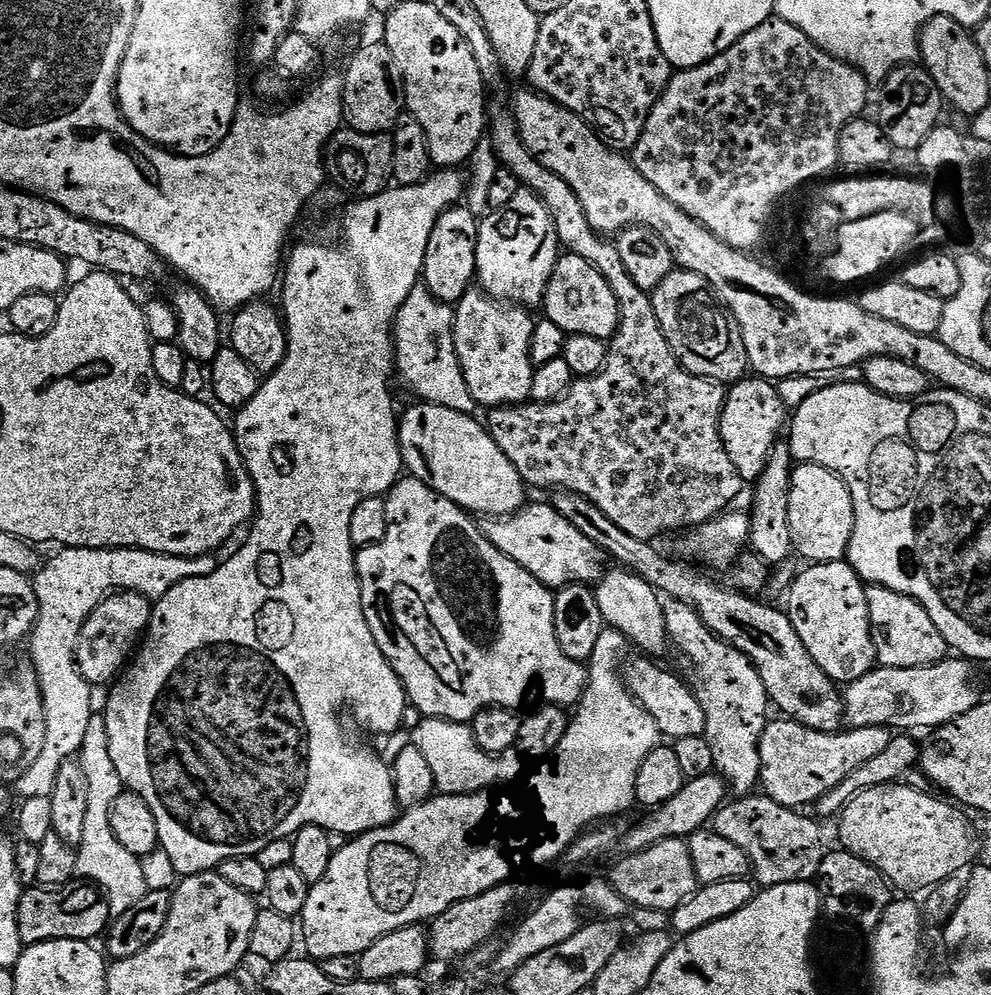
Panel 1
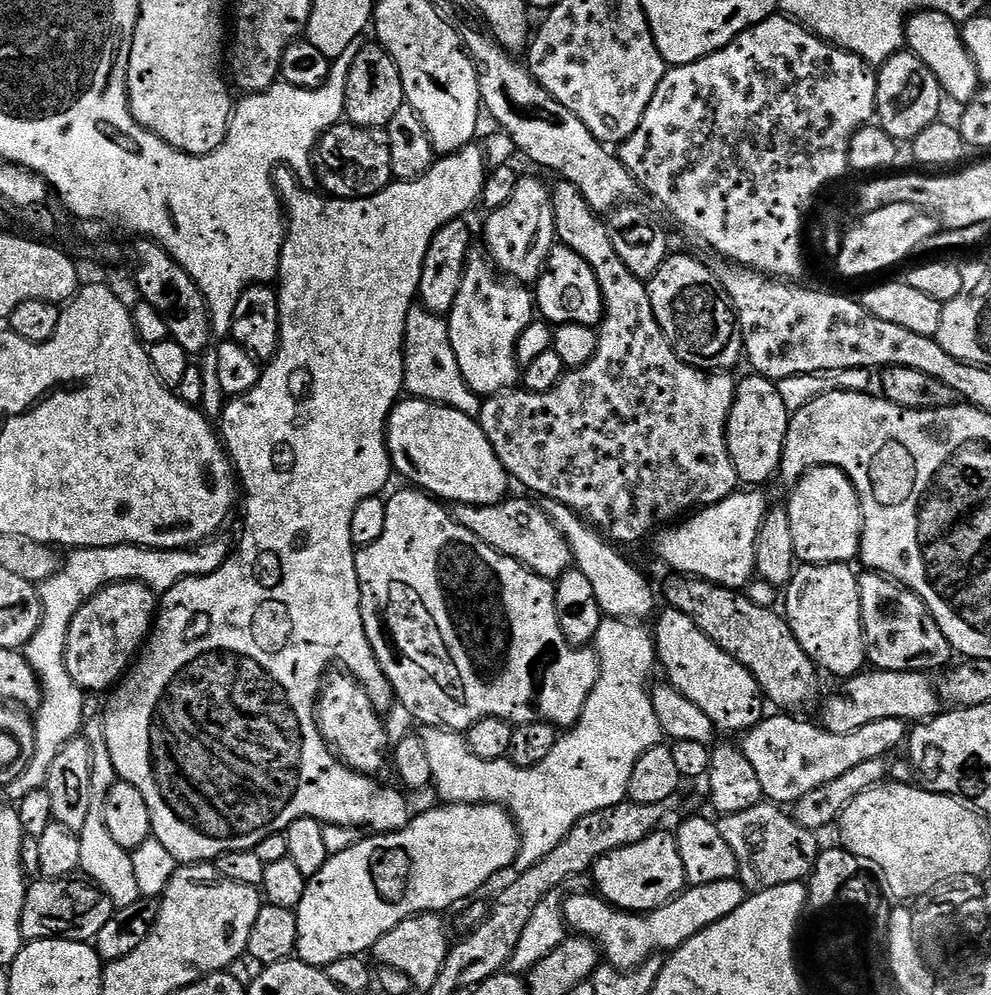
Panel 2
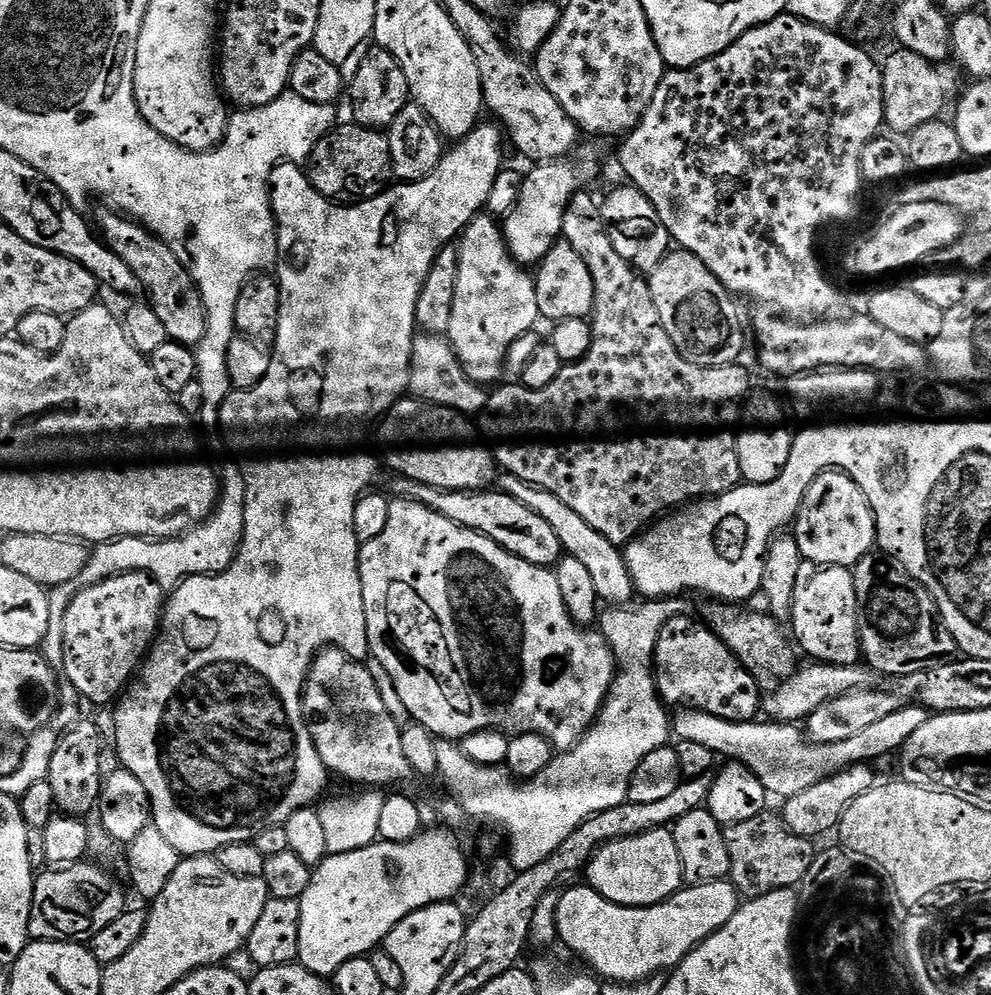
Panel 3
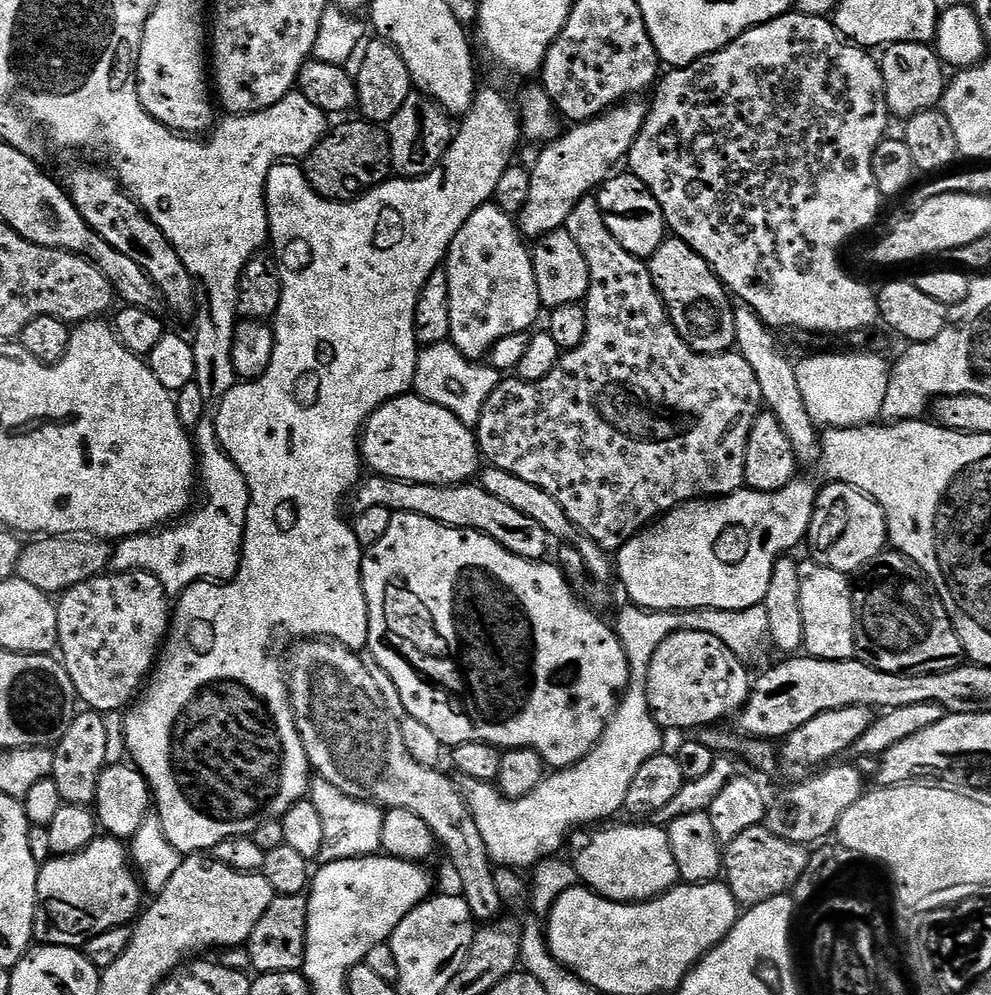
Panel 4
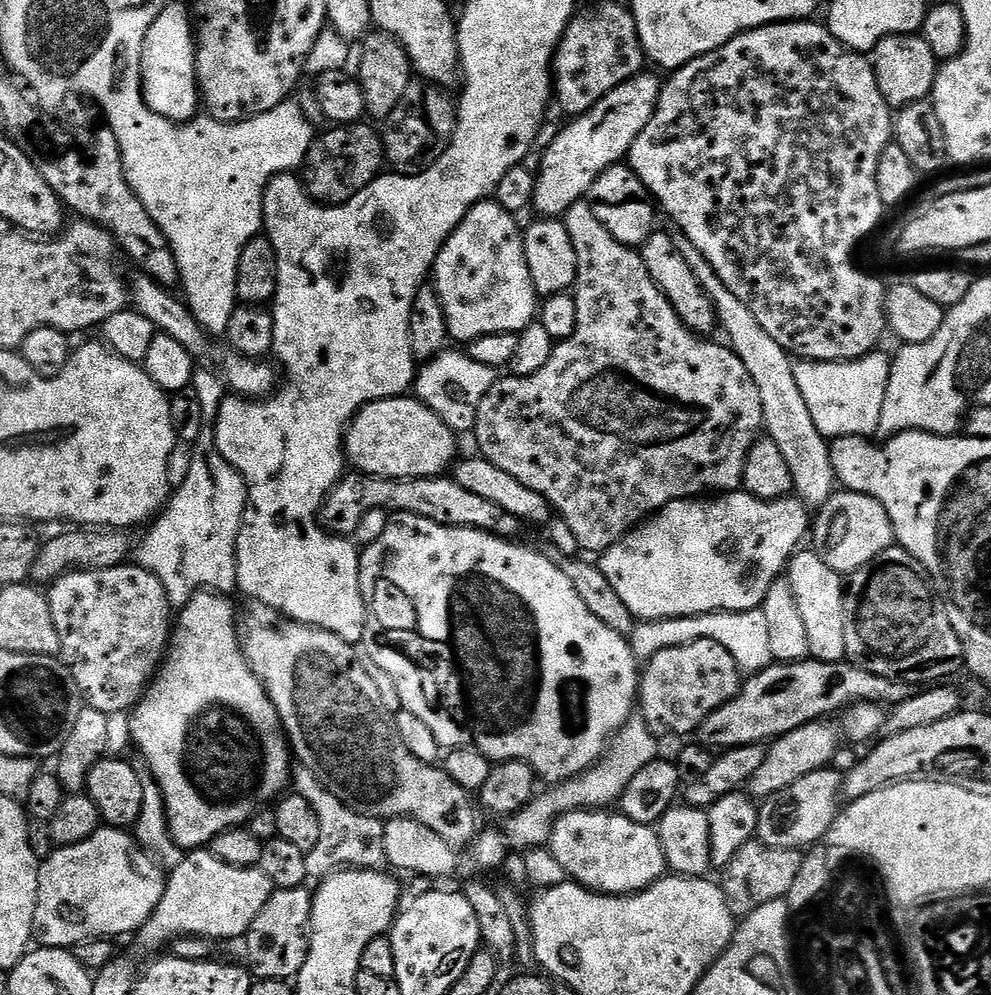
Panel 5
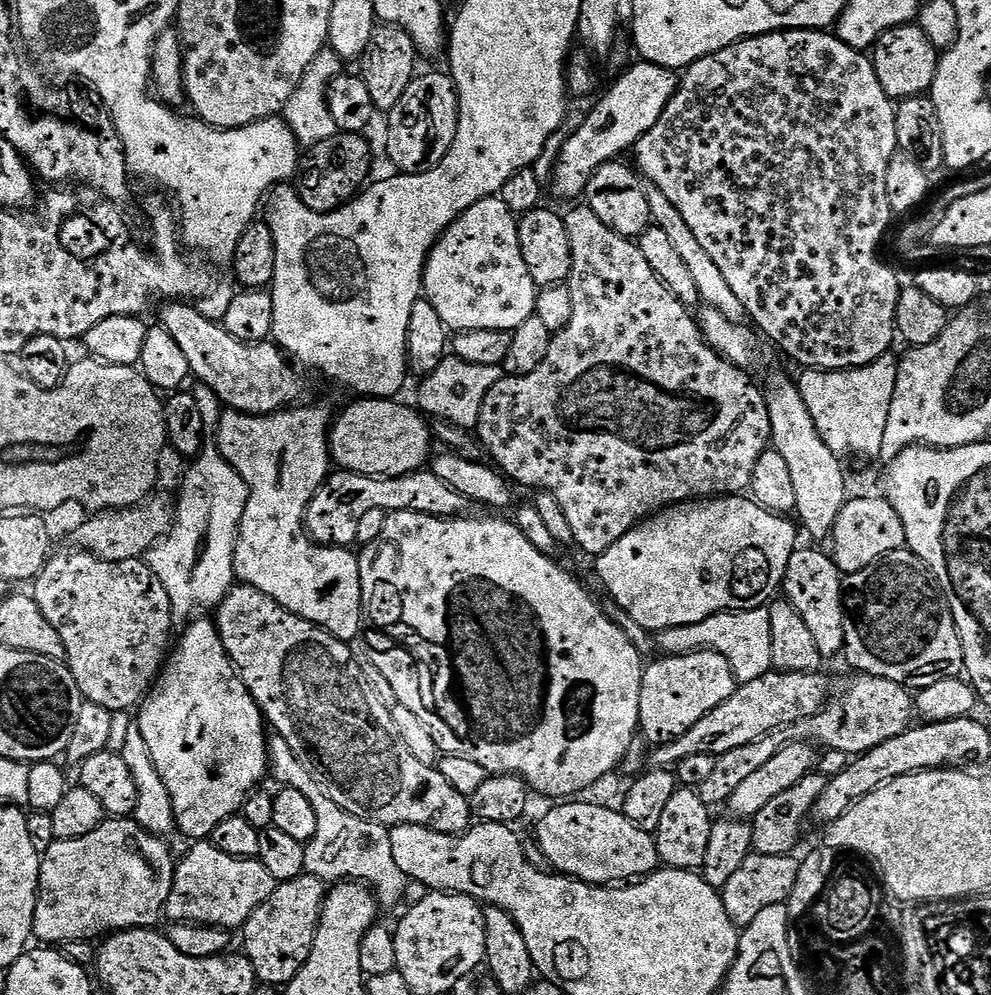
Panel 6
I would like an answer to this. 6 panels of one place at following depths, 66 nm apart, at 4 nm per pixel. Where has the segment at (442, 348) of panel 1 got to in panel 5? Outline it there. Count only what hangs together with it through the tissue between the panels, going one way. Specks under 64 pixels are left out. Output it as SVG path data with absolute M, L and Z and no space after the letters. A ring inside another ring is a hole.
M445 350L433 360L427 361L417 371L414 381L415 399L421 400L427 408L434 410L446 422L446 426L457 434L471 433L476 427L478 406L482 398L496 385L497 369L474 364L463 351Z

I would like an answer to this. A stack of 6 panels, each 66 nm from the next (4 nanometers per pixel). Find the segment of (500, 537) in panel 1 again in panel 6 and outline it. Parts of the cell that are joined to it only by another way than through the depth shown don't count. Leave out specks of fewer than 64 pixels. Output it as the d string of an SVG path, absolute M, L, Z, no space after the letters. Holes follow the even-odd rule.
M336 470L329 475L310 502L304 516L308 535L328 548L348 548L356 544L358 526L369 510L387 512L417 512L434 518L451 520L465 515L470 502L458 490L446 486L431 470L407 472L401 476L367 476L357 472Z

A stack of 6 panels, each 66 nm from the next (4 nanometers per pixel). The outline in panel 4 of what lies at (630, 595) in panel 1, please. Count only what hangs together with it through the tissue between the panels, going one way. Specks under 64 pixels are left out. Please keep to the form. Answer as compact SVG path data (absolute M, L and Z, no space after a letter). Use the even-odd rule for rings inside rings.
M491 466L485 467L479 473L478 483L487 492L494 494L494 498L499 498L502 502L514 506L514 510L526 514L526 518L534 518L534 522L538 522L538 526L542 526L542 530L546 530L549 537L556 539L557 536L557 541L560 542L574 541L574 545L581 552L584 559L587 575L589 577L593 576L596 579L594 581L602 582L598 580L613 579L614 564L609 553L598 547L589 536L578 535L575 526L570 522L570 518L566 518L562 506L558 506L558 502L554 502L554 498L550 498L550 494L546 494L546 490L538 490L538 486L530 486L530 482L522 482L522 478L514 478L514 474L506 474L506 470Z

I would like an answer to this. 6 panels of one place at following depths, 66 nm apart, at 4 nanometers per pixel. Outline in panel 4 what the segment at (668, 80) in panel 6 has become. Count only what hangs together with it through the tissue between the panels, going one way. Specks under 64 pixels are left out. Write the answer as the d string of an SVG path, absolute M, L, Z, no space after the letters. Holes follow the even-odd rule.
M632 98L626 106L617 106L596 116L593 120L577 123L555 140L545 143L540 157L530 164L530 194L518 217L520 235L535 242L554 230L565 227L570 210L613 175L616 163L627 157L632 143L638 138L644 120L648 117L648 104Z

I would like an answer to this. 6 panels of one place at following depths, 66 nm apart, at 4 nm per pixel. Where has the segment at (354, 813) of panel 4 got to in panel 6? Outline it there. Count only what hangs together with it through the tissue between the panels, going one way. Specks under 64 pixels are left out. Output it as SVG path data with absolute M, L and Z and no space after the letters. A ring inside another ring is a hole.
M275 734L269 735L268 759L271 779L276 779L277 785L285 788L302 790L302 794L306 794L306 798L310 798L310 806L314 806L314 814L318 814L318 830L314 834L314 838L308 841L304 850L305 873L309 876L316 876L325 882L355 882L365 885L372 889L377 901L383 907L384 904L388 908L394 907L396 903L399 905L404 898L406 878L402 874L402 870L398 870L398 862L394 862L391 831L383 824L363 820L342 810L342 806L338 806L338 802L330 799L324 787L313 778L310 770L306 770L306 766L302 766L302 762L298 762L298 758L294 754L294 750L290 750L290 742L286 742L286 738Z

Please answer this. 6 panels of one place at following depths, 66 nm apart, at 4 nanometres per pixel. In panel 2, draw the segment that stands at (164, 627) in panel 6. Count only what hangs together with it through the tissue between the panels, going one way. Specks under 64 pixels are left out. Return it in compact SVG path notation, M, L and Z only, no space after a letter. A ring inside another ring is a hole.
M111 584L74 614L66 638L66 670L85 693L115 689L143 649L156 619L158 596L145 584Z

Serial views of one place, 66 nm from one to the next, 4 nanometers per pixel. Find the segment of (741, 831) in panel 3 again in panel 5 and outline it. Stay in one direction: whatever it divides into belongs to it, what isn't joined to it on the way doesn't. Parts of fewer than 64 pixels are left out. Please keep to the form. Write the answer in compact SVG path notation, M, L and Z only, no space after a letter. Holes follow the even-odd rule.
M759 838L746 842L723 873L722 887L733 916L743 918L758 910L758 906L766 906L766 902L785 899L790 886L794 886L794 878L798 878L798 870L802 870L803 861L803 855L795 848L766 846Z

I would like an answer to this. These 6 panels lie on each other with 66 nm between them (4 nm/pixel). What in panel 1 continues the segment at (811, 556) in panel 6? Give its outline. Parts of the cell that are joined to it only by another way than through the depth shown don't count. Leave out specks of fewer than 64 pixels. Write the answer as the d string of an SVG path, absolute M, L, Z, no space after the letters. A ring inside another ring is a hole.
M847 559L826 562L825 564L808 564L805 572L792 584L788 592L786 611L794 630L798 630L798 638L802 638L802 646L822 666L830 679L837 685L853 684L877 667L876 647L872 641L872 623L870 610L866 602L866 585L860 575L848 565Z

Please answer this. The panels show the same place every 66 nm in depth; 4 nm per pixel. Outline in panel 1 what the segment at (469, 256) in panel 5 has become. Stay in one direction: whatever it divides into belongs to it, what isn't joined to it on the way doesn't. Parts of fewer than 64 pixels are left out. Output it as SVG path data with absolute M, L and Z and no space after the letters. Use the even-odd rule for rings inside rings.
M469 290L454 306L452 333L454 334L454 350L458 354L458 362L462 366L462 374L466 378L466 386L481 409L491 410L505 406L523 404L532 394L532 359L530 358L530 342L536 329L536 320L531 311L520 306L505 304L491 299L483 290Z

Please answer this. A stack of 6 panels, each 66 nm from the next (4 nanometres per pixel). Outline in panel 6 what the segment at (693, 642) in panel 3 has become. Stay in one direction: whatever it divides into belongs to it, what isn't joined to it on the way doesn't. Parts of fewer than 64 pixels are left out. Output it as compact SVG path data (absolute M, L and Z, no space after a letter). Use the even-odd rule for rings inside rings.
M701 650L687 652L685 656L661 655L644 669L639 731L649 745L669 744L677 736L686 734L694 722L706 718L710 710L722 706L737 687L734 670L722 654Z

